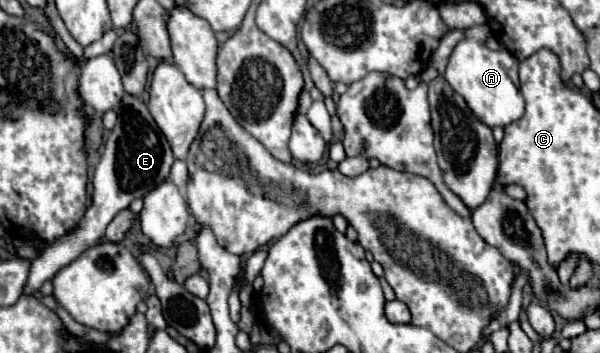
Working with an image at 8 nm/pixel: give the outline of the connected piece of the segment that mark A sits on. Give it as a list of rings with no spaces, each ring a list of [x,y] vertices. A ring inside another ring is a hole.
[[[488,25],[466,29],[466,39],[462,39],[448,61],[446,81],[460,93],[472,113],[488,127],[506,127],[524,113],[524,97],[518,91],[518,61],[510,53],[492,51],[484,45],[490,33]]]

